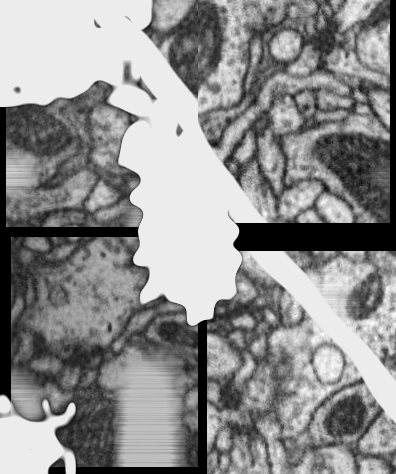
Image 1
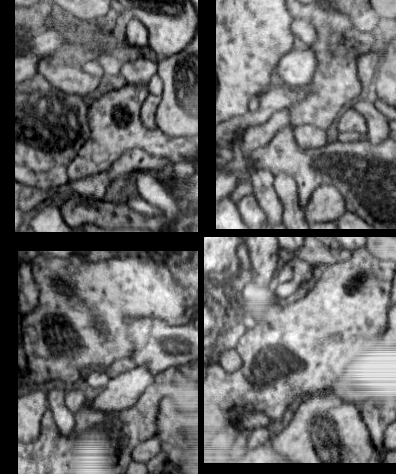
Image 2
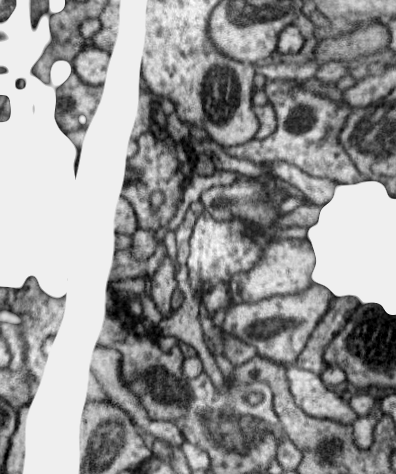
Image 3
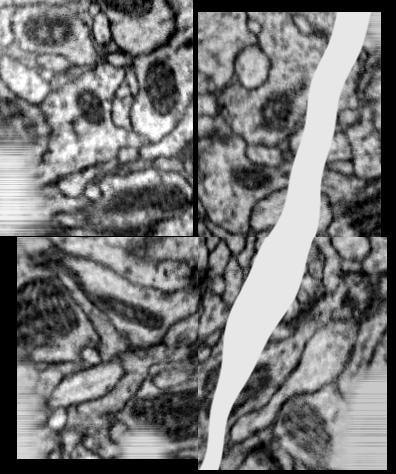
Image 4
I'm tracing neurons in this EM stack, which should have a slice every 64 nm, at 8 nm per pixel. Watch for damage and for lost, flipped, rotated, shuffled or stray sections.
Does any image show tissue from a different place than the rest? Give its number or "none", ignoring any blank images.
none

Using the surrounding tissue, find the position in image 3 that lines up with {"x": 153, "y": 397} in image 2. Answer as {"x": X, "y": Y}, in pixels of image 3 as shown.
{"x": 274, "y": 393}

